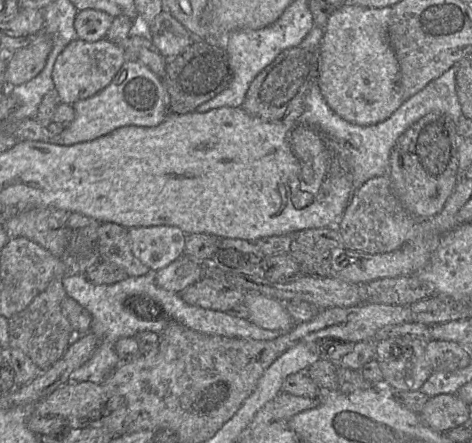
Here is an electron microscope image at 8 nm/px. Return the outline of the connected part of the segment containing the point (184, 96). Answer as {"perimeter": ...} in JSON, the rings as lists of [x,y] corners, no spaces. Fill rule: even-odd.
{"perimeter":[[[195,39],[180,55],[169,59],[162,79],[168,94],[168,114],[186,114],[224,91],[233,80],[233,68],[223,45]]]}

